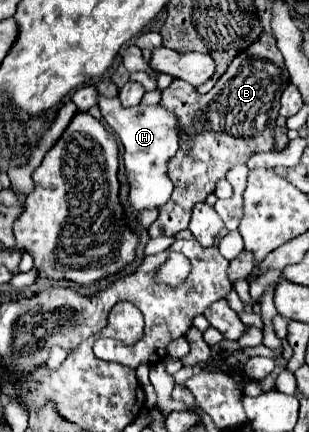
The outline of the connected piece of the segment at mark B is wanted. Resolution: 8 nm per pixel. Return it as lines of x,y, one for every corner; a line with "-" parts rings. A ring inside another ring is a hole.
260,37
254,45
250,45
250,49
246,49
246,53
240,53
236,57
236,61
228,65
228,71
218,79
218,83
208,91
208,95
200,95
190,83
180,81
180,79
174,79
172,85
162,91
160,105
174,111
180,119
180,127
178,127
180,149
172,157
172,161
168,163
168,177
174,183
172,197
166,205
162,205
158,219
148,227
150,237
160,237
160,235
172,237
178,231
184,231
188,227
194,205
204,201
214,191
216,181
220,181
226,175
226,169
230,169
232,165
240,165
240,163
244,165
254,153
272,151
272,145
274,145
272,127
274,127
276,117
278,117
282,91
288,87
288,83
290,83
290,75
286,73
282,53
278,53
276,41
270,37
-
208,119
234,119
234,133
242,133
242,137
232,135
226,129
214,129

